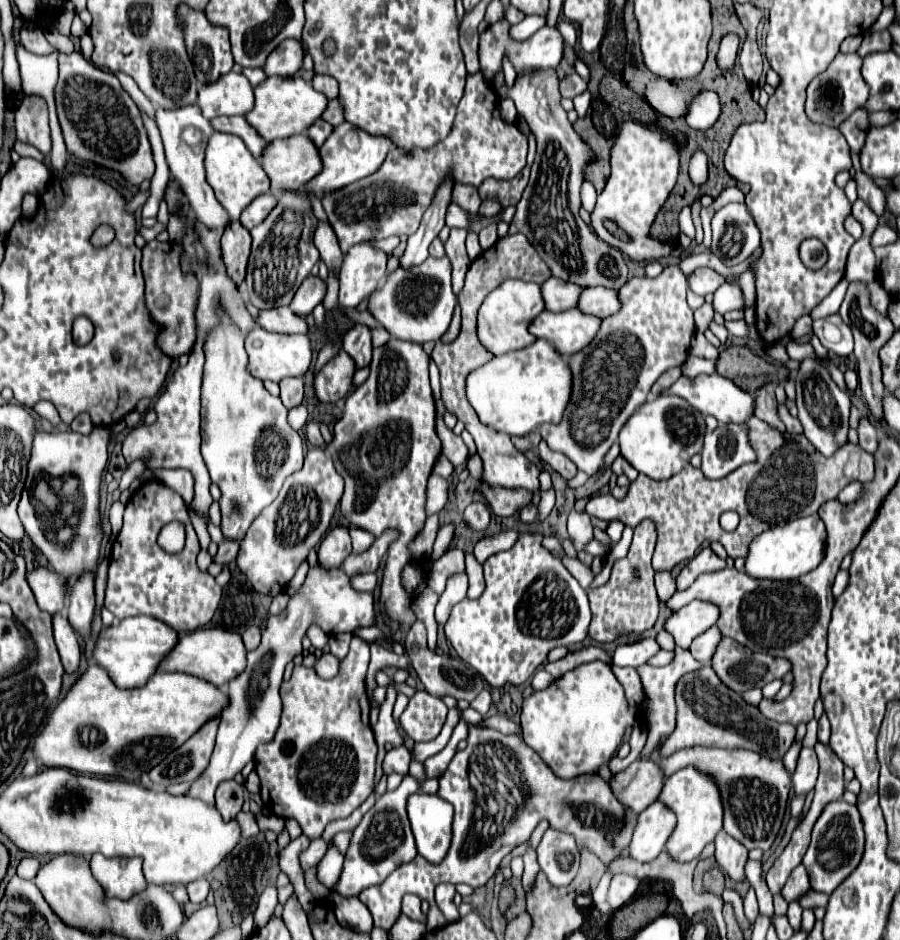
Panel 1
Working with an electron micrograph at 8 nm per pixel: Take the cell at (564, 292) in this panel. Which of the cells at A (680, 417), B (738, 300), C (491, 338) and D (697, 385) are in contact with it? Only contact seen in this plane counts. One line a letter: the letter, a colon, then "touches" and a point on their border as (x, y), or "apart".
A: apart
B: apart
C: touches (541, 298)
D: apart

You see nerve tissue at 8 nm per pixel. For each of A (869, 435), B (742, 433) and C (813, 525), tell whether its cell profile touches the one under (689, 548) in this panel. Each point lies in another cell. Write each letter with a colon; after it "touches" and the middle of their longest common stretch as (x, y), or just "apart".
A: touches (865, 450)
B: touches (740, 465)
C: touches (771, 528)

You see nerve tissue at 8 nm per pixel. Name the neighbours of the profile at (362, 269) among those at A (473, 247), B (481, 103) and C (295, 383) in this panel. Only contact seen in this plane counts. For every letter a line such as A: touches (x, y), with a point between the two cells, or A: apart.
A: apart
B: touches (356, 243)
C: apart

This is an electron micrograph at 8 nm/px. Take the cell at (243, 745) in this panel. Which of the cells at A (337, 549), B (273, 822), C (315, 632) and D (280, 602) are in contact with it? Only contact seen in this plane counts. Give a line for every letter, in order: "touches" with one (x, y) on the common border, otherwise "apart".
A: touches (329, 567)
B: apart
C: touches (318, 626)
D: touches (284, 608)

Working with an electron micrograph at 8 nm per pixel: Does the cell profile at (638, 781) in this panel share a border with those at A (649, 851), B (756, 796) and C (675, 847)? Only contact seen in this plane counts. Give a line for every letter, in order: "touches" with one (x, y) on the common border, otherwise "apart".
A: touches (647, 806)
B: touches (661, 769)
C: touches (660, 789)

